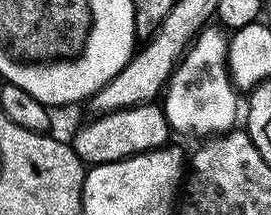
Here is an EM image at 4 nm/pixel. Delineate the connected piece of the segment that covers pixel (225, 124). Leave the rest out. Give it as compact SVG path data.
M206 27L177 65L177 71L163 93L163 111L176 135L178 132L181 136L212 138L238 127L237 115L240 112L242 115L243 108L237 105L239 92L229 75L229 41L226 29Z

